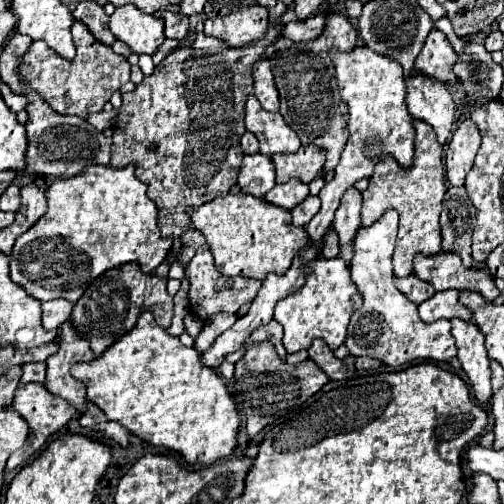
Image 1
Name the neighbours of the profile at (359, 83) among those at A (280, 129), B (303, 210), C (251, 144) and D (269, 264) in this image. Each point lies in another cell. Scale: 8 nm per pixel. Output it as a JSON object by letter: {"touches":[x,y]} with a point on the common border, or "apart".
{"A":"apart","B":{"touches":[317,213]},"C":"apart","D":{"touches":[307,234]}}

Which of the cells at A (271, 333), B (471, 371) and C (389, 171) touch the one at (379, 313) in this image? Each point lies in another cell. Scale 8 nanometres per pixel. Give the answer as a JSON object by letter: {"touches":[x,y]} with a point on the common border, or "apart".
{"A":"apart","B":{"touches":[453,338]},"C":{"touches":[396,234]}}

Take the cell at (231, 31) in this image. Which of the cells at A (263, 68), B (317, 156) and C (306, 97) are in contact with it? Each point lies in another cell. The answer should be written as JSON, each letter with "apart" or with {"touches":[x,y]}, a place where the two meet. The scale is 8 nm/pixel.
{"A":"apart","B":"apart","C":"apart"}

